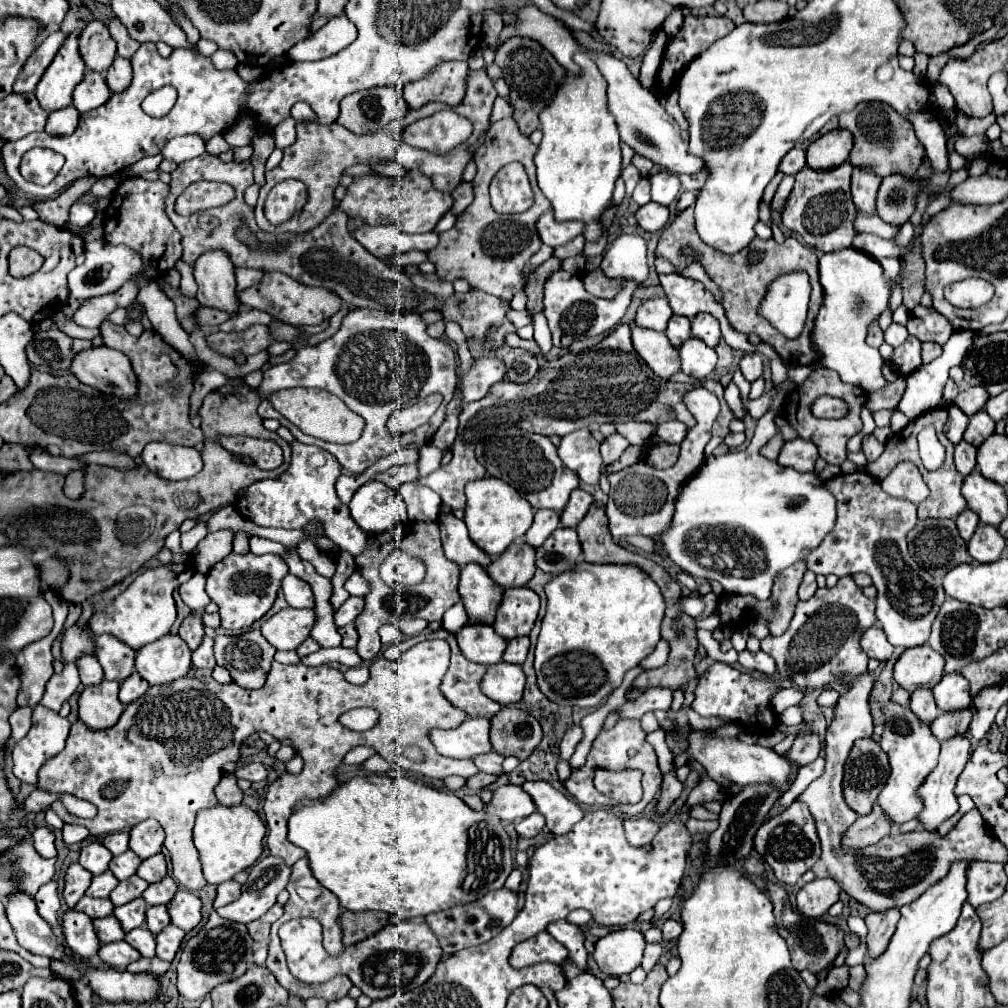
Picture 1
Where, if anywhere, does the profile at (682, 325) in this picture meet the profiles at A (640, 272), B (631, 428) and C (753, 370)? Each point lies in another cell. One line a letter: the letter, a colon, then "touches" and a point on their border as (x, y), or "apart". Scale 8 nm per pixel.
A: apart
B: apart
C: apart

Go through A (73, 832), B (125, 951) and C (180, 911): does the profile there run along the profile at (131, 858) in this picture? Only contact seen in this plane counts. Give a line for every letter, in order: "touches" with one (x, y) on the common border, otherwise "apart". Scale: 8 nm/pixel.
A: apart
B: apart
C: apart

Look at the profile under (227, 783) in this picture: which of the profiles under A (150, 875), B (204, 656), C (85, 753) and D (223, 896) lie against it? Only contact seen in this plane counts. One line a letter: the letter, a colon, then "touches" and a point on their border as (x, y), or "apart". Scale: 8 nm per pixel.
A: apart
B: apart
C: touches (215, 787)
D: apart

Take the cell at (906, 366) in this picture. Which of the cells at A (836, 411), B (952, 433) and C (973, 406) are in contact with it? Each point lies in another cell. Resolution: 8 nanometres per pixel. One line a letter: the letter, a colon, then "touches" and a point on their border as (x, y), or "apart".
A: apart
B: apart
C: apart

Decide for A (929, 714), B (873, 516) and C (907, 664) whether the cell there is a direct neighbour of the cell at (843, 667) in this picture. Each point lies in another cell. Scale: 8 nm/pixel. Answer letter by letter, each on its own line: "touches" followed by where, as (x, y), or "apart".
A: apart
B: touches (875, 612)
C: apart

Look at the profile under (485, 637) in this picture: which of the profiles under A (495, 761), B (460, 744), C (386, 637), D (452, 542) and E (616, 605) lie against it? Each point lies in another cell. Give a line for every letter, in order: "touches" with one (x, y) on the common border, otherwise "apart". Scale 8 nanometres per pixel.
A: apart
B: apart
C: apart
D: apart
E: apart

